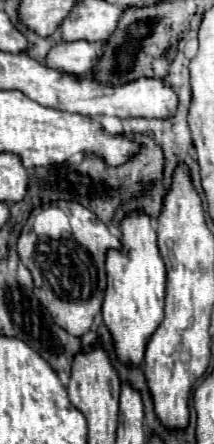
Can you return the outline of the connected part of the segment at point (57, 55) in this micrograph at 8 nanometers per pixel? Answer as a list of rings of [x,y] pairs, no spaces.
[[[88,41],[60,43],[48,51],[46,67],[68,75],[86,77],[100,55],[102,55],[102,43],[88,43]]]

